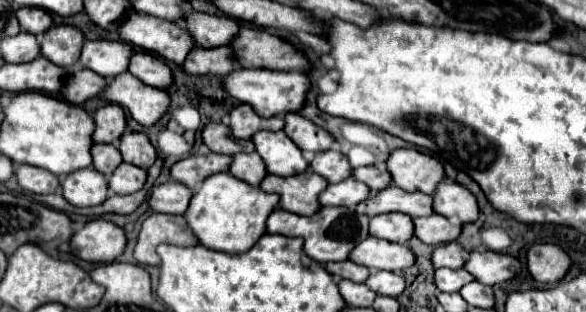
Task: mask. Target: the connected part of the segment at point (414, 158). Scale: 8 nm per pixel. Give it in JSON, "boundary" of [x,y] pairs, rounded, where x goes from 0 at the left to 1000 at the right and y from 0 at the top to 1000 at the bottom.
{"boundary":[[[684,474],[667,487],[660,532],[671,564],[671,590],[695,615],[739,622],[759,571],[756,526],[712,474]]]}

